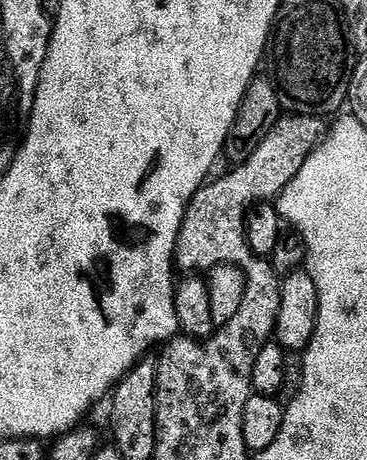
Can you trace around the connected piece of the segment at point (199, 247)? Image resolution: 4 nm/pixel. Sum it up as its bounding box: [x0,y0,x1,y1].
[176,114,324,336]

